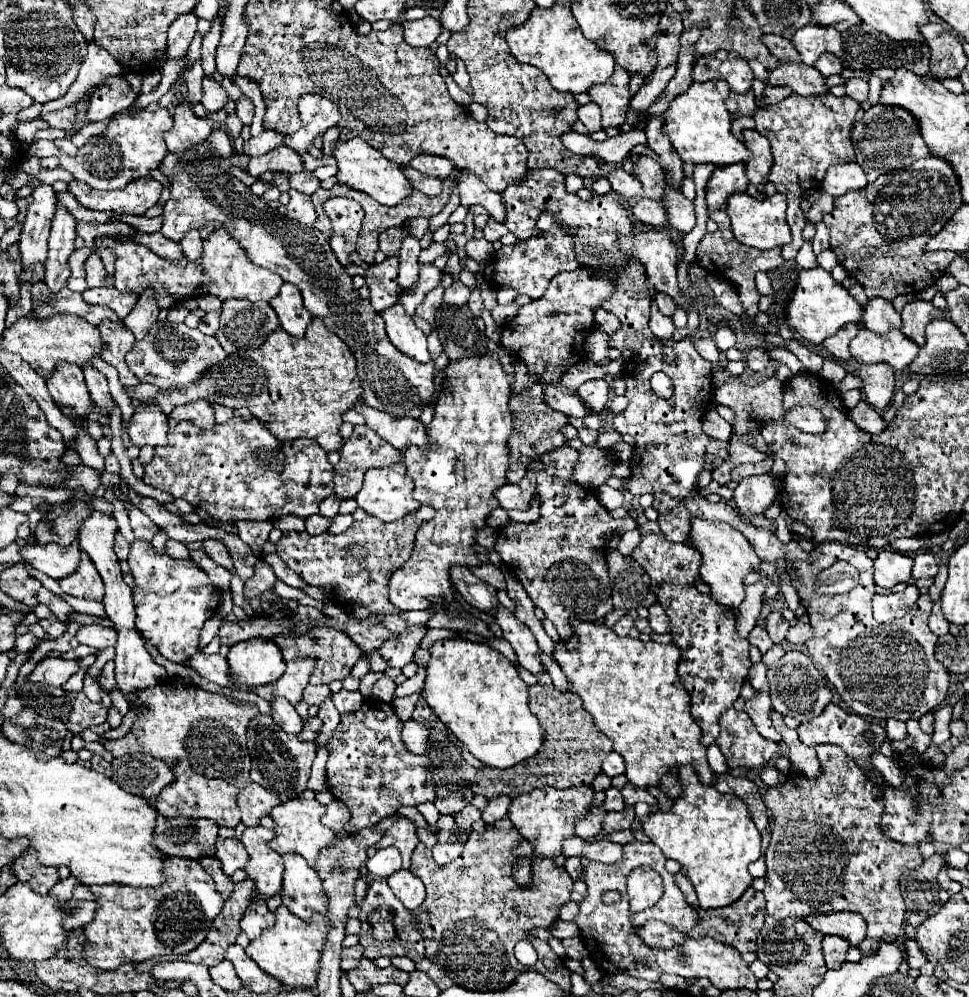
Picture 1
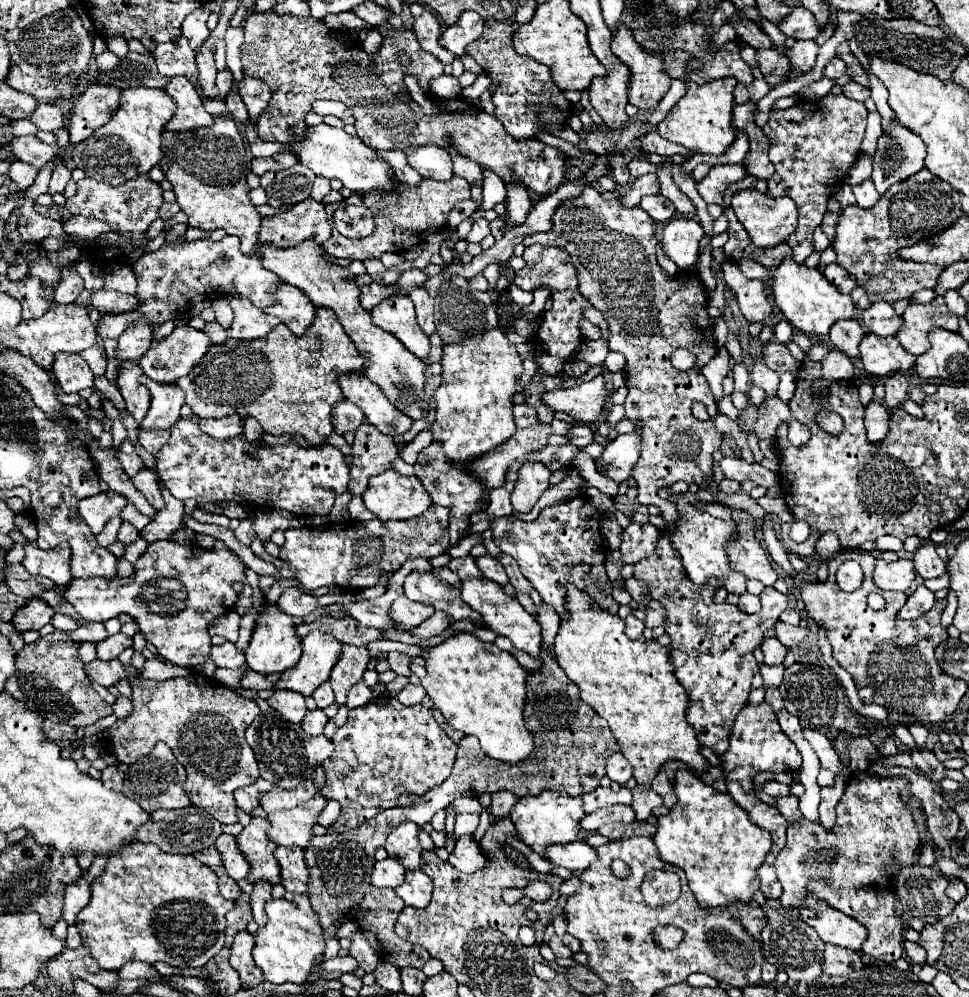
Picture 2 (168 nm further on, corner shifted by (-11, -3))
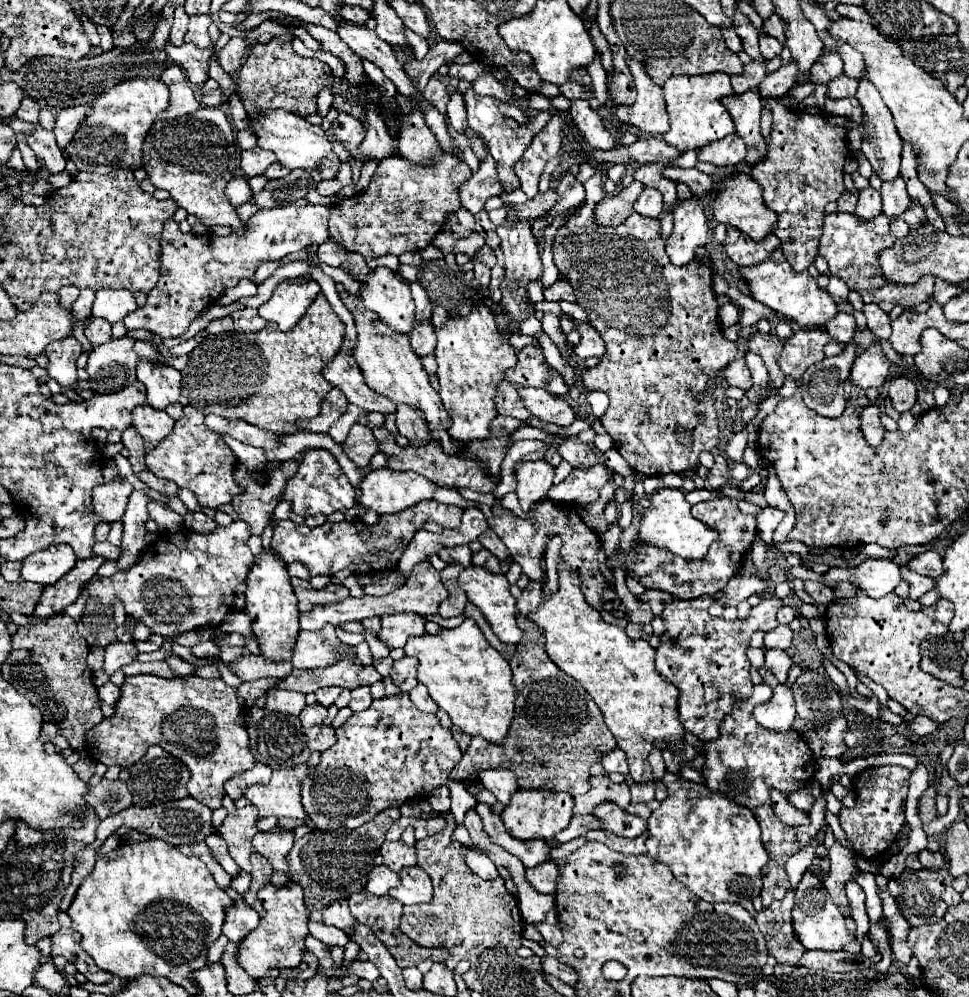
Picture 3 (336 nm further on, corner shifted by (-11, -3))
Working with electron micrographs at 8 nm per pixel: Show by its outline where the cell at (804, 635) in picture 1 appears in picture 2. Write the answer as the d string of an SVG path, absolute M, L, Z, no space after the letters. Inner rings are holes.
M777 622L775 626L775 636L779 638L779 642L787 648L793 648L797 644L801 644L807 636L809 636L809 630L807 628L801 628L801 626L789 626L789 624L783 624L783 622Z

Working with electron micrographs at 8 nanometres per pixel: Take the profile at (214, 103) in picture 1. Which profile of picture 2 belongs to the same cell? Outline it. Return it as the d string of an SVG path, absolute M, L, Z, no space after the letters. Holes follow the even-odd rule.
M201 46L197 50L197 70L199 70L199 86L207 98L219 98L217 86L215 86L215 60L213 52L207 46Z

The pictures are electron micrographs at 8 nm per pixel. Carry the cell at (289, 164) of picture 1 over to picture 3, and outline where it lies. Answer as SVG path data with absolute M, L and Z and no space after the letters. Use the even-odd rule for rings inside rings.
M253 148L253 150L245 150L241 154L241 170L251 178L251 176L259 176L265 174L267 166L273 164L277 158L273 152L261 150L261 148Z

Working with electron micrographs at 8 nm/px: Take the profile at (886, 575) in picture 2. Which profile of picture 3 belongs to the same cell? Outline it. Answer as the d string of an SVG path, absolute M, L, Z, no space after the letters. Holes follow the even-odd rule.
M867 558L855 568L831 568L829 572L823 574L822 584L826 582L855 582L861 590L865 590L871 598L881 598L889 592L895 590L895 586L901 582L899 566L891 560L877 560L877 558Z

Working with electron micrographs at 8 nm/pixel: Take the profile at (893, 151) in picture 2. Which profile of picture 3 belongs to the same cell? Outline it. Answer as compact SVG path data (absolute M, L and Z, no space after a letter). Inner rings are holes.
M901 176L893 182L883 182L881 198L883 198L885 216L899 216L911 206L911 198L907 194L907 188L905 188L905 182Z

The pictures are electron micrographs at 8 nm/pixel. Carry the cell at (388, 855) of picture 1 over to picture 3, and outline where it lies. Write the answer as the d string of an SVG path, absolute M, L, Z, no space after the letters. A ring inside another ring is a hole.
M375 866L369 876L367 876L367 884L365 884L365 890L369 894L375 894L375 896L383 896L389 892L389 888L395 888L399 884L399 876L395 872L391 872L387 866Z

